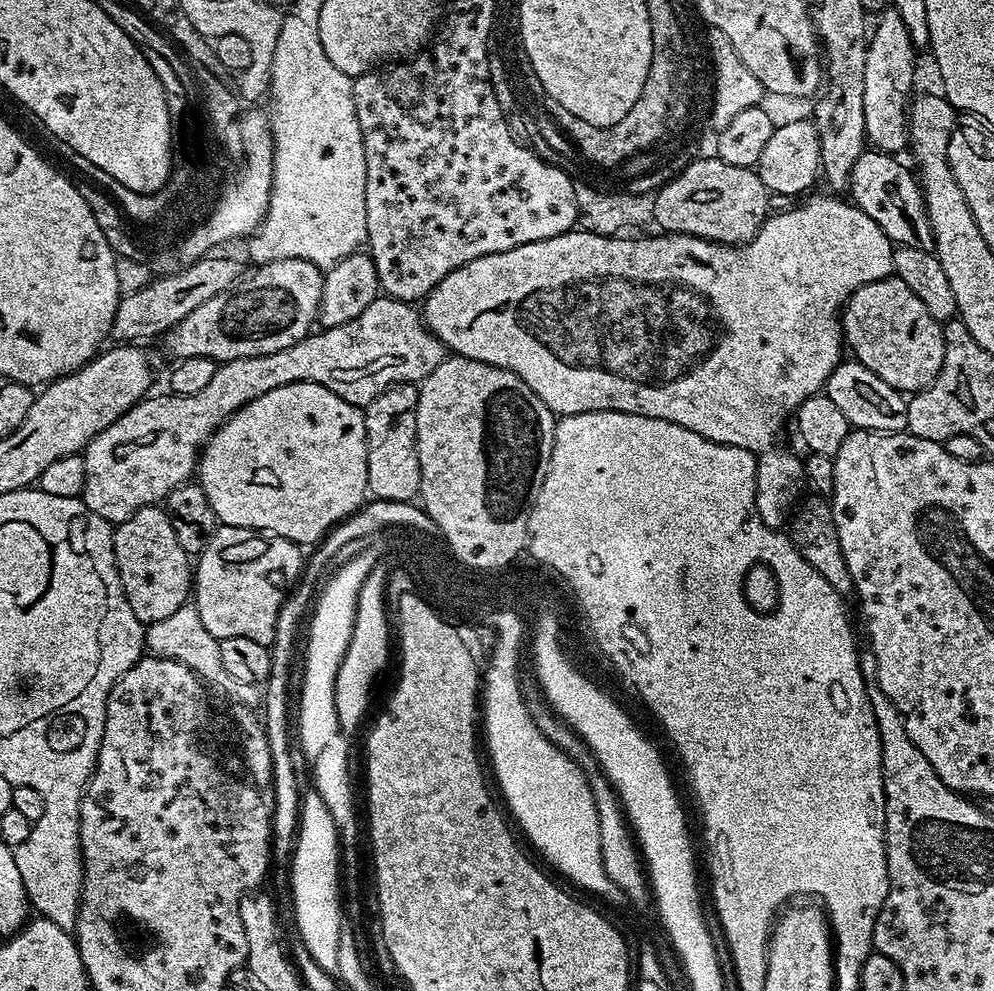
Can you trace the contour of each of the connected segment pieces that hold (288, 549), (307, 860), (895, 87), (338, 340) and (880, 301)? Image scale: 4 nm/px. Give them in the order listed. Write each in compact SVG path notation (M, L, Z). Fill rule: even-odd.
M217 527L216 533L208 539L208 545L194 564L194 603L198 618L202 618L202 626L206 626L206 630L210 630L214 639L219 641L226 638L251 638L259 644L275 644L280 608L302 576L300 552L301 545L281 536L261 534L254 528Z
M310 788L300 800L296 832L296 850L292 860L292 898L296 932L306 942L306 950L322 966L322 970L332 974L338 966L338 944L342 913L342 886L340 883L339 829L330 814L325 800L318 791Z
M887 7L875 17L876 29L871 29L866 50L866 78L862 86L862 110L866 110L867 143L873 149L889 154L900 154L909 147L908 109L913 95L912 83L916 80L918 50L912 44L910 30L902 22L902 14Z
M380 294L352 321L313 331L294 346L286 346L286 350L223 361L214 378L210 378L209 384L198 390L198 394L152 394L139 400L84 449L84 504L94 510L98 518L106 518L115 526L139 508L167 501L179 484L189 483L198 465L190 464L192 472L178 476L184 458L180 456L182 448L174 446L180 442L176 440L176 426L188 426L188 410L200 410L200 396L204 396L204 402L208 396L244 396L246 402L240 402L240 407L234 404L236 412L254 398L278 390L278 386L310 382L326 386L346 402L366 406L391 384L424 380L445 360L446 349L444 343L428 331L423 315L412 308L415 307L407 300L393 300L391 296Z
M896 275L856 289L842 309L847 347L855 359L901 394L923 392L942 370L944 329Z

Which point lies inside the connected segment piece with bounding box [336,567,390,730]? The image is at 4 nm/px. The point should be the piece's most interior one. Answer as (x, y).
(368, 651)

